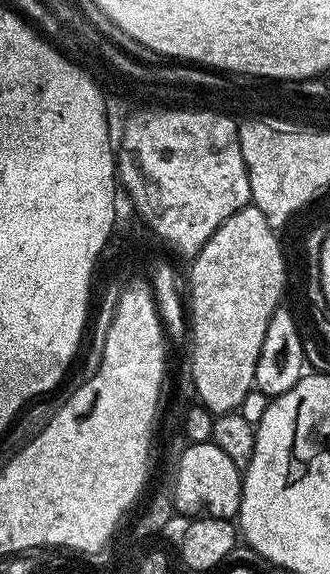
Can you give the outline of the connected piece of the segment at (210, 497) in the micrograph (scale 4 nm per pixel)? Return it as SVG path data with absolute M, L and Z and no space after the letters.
M213 440L187 444L183 454L180 455L178 470L176 471L174 508L179 514L191 519L215 517L229 521L237 518L238 508L242 505L243 476L243 470L238 469L236 463L232 463L232 459L228 459L228 455L224 455L224 451L220 451L220 447L214 445Z

